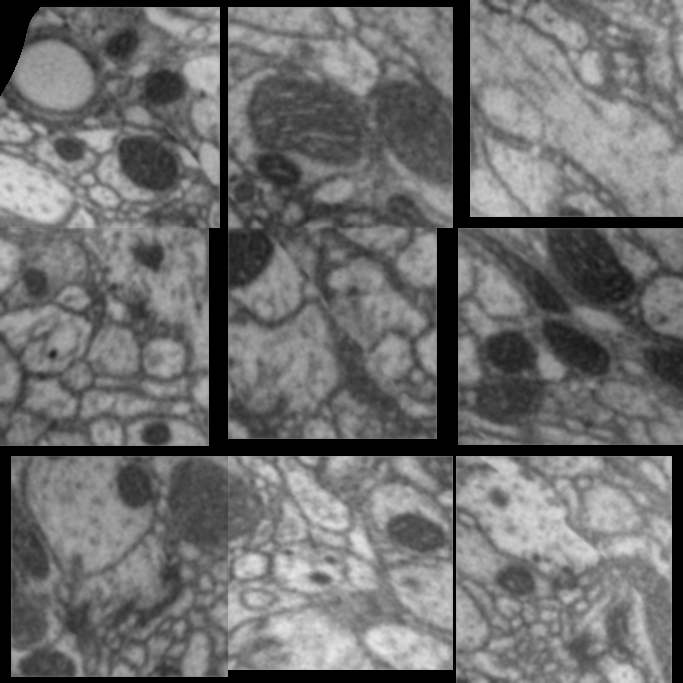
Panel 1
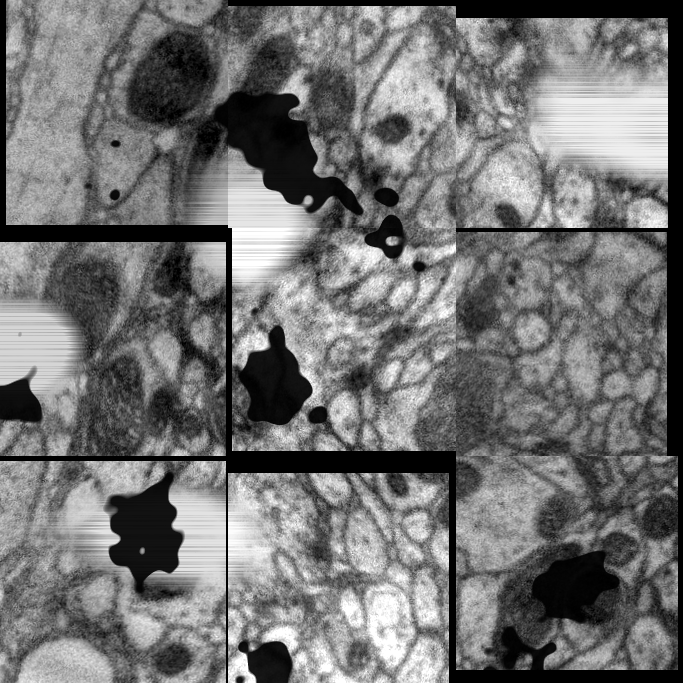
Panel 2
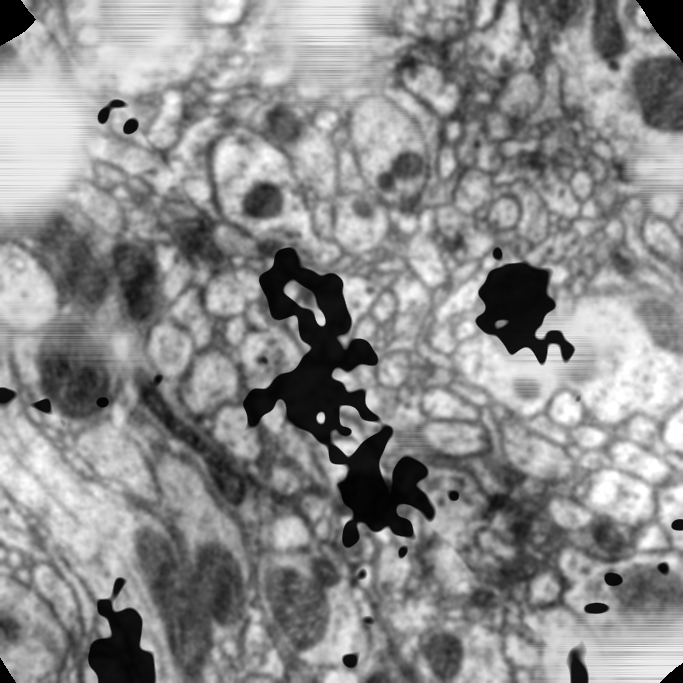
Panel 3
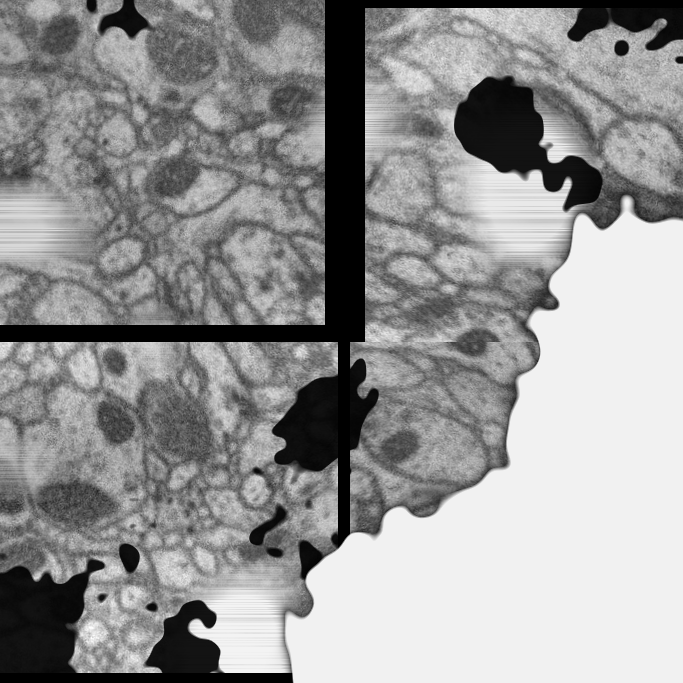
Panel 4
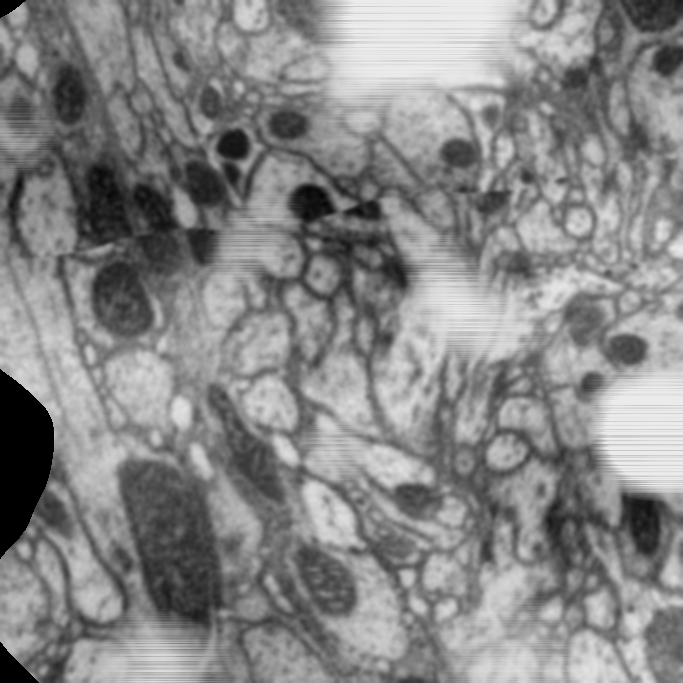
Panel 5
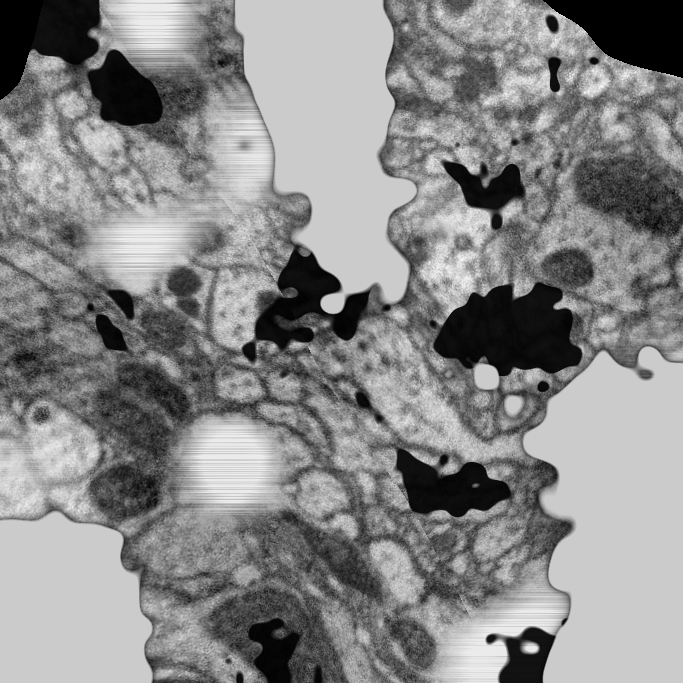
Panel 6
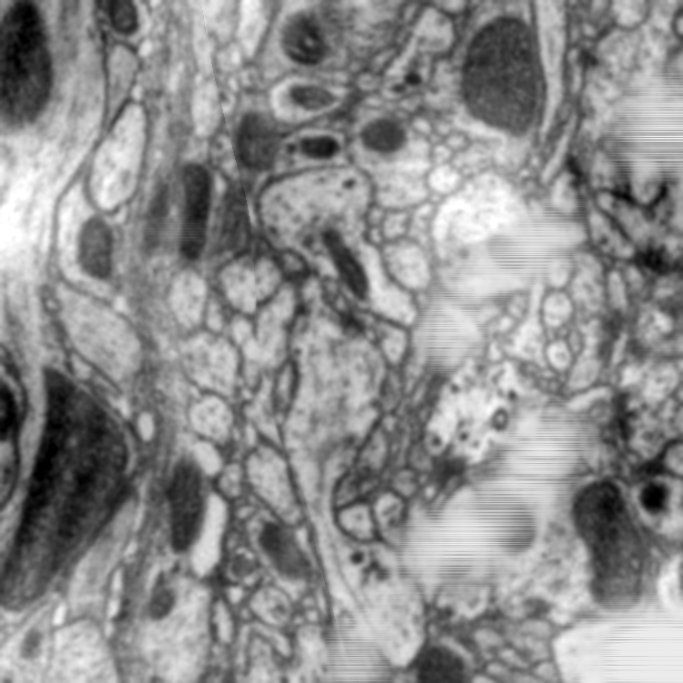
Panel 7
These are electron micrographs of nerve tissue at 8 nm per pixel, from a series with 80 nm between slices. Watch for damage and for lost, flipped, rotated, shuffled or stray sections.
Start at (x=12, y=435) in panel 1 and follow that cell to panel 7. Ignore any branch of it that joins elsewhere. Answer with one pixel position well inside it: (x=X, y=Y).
(x=530, y=636)

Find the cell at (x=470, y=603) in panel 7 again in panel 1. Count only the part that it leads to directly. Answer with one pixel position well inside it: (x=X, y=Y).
(x=106, y=433)

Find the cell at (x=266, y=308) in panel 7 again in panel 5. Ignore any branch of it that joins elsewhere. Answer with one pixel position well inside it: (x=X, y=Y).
(x=339, y=382)

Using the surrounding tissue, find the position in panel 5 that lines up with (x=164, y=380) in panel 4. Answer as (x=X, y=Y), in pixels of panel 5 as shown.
(x=566, y=342)

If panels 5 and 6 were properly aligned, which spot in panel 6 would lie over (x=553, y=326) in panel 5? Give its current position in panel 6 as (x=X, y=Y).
(x=489, y=274)

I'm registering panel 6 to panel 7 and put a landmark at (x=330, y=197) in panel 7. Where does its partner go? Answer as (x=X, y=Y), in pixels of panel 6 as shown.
(x=243, y=297)

